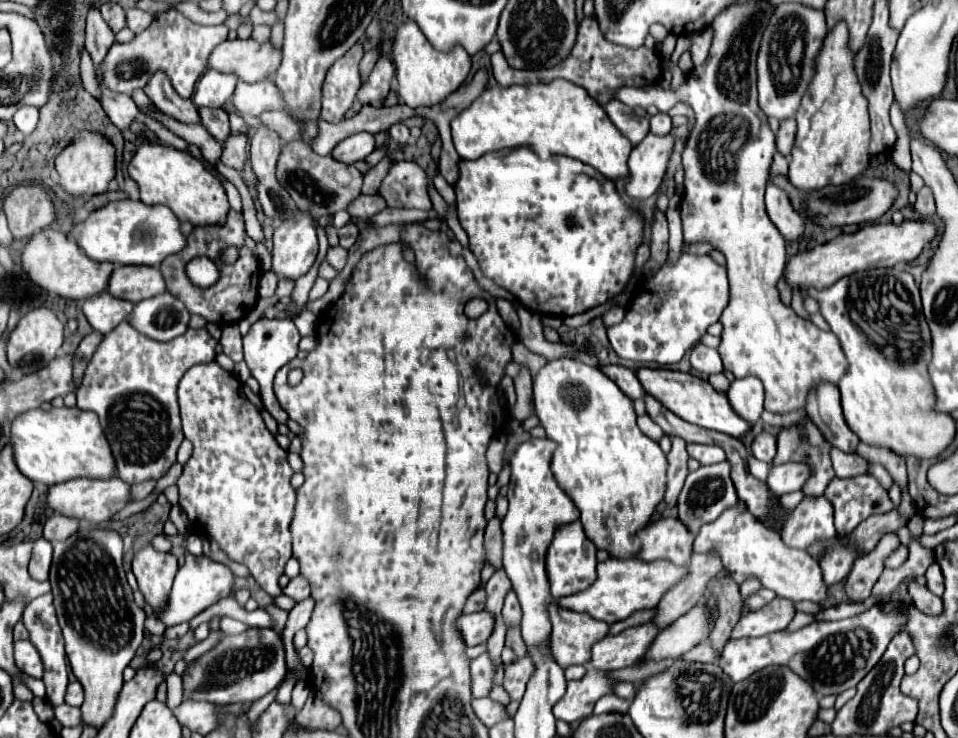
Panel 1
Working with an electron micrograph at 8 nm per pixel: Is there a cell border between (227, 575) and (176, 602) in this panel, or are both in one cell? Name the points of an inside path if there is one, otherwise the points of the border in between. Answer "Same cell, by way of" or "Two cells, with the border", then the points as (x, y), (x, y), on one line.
Same cell, by way of (211, 571), (176, 601)

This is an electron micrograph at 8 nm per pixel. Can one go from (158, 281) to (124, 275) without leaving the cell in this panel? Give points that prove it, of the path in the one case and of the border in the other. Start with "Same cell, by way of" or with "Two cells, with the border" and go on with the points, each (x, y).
Same cell, by way of (149, 273)

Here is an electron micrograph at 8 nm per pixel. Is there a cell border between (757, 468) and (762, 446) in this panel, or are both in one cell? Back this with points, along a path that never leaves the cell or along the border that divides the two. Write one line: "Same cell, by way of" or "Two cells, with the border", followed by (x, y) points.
Two cells, with the border (749, 453), (753, 455), (755, 458), (757, 458), (757, 460), (760, 460), (761, 462), (766, 462), (767, 464), (771, 465)

